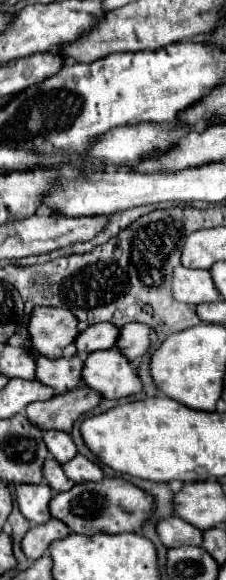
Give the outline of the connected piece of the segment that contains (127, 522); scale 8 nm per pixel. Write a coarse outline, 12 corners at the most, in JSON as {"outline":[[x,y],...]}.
{"outline":[[125,479],[79,483],[49,511],[73,533],[139,533],[149,497]]}

